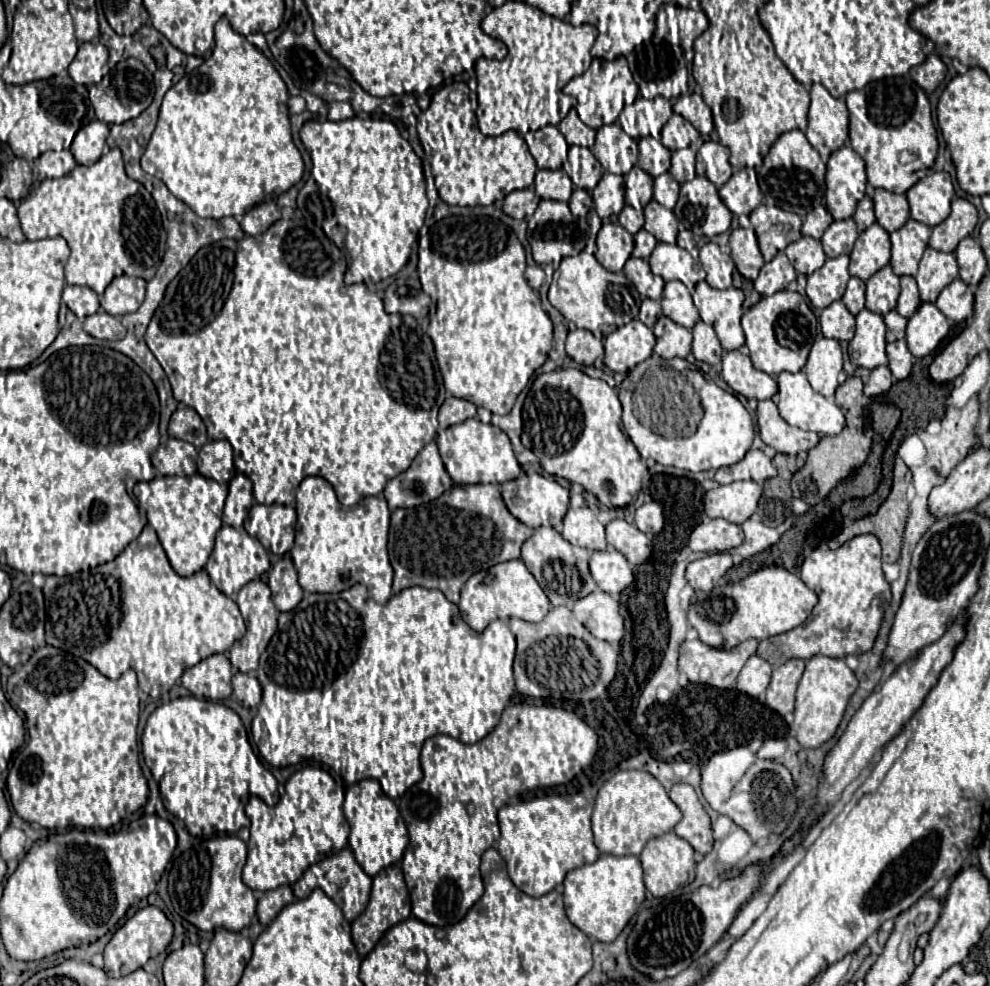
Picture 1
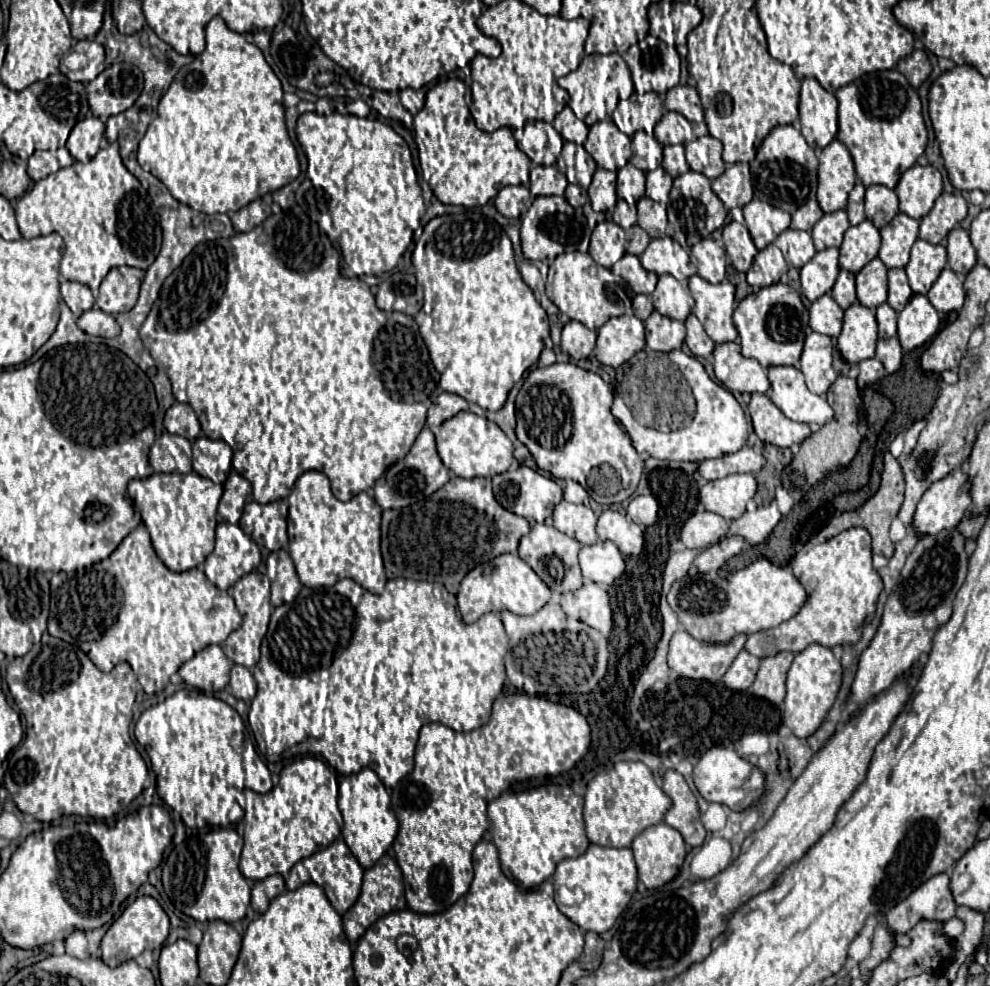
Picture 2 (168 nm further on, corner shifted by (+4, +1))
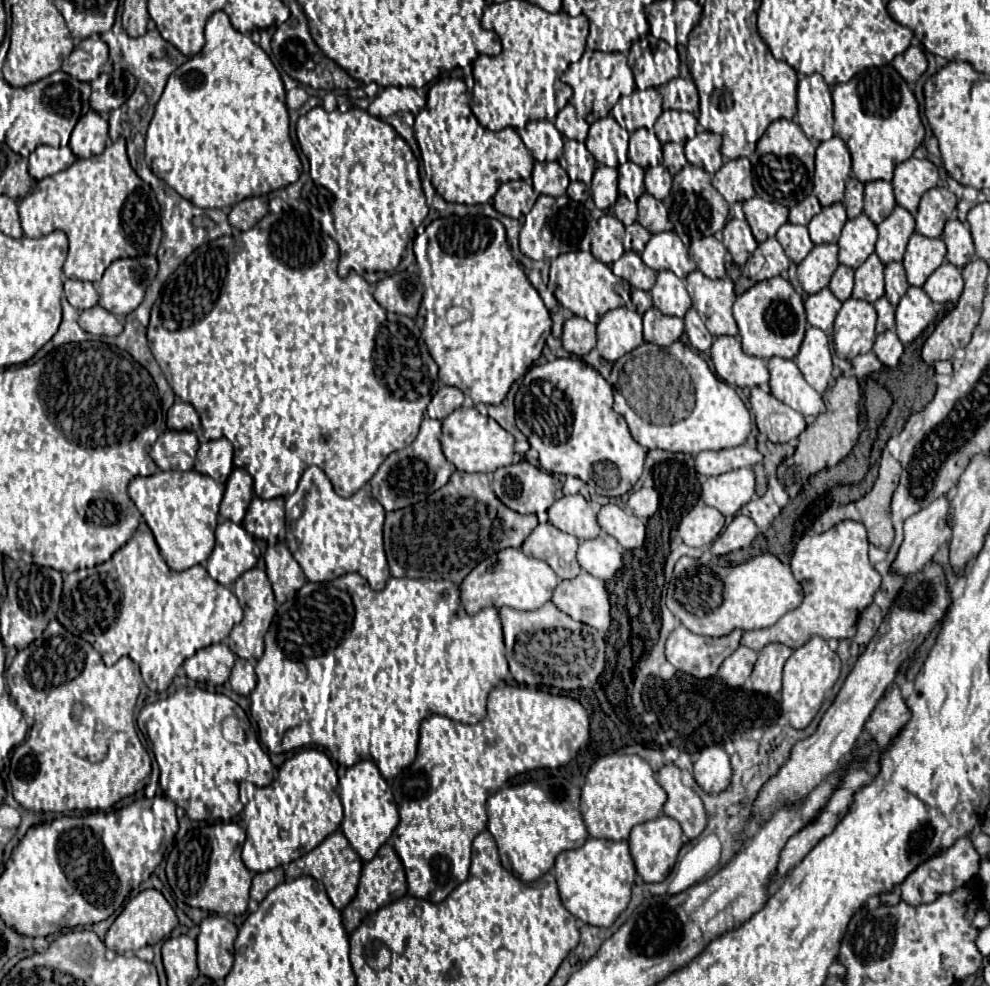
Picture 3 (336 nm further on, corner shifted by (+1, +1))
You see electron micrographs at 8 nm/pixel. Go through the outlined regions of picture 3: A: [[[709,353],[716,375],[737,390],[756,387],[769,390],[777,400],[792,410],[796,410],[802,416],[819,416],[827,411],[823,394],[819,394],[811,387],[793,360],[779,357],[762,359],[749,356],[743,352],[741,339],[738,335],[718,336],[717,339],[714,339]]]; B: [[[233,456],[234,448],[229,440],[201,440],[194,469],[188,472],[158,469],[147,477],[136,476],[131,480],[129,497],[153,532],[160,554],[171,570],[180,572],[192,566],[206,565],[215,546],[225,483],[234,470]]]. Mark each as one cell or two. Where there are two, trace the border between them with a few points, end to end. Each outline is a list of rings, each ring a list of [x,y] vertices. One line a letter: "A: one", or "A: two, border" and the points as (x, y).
A: two, border (768, 359), (769, 374), (769, 389)
B: two, border (194, 469), (209, 475), (224, 483)

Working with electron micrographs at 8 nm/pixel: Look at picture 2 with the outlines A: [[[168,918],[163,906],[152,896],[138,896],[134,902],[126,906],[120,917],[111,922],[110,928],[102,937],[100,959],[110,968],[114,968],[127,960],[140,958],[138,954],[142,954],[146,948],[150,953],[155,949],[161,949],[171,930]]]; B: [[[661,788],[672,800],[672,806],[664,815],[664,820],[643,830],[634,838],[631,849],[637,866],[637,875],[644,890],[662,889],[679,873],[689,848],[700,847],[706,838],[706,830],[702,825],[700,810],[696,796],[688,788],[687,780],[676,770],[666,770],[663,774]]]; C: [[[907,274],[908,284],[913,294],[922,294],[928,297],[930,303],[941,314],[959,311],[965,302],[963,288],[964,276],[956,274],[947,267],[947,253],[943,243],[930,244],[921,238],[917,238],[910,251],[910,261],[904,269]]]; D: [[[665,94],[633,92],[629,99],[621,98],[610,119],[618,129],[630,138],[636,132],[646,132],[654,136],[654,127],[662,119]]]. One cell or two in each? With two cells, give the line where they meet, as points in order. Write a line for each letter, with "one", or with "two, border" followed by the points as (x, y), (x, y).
A: one
B: two, border (663, 821), (671, 825), (681, 835), (684, 844), (688, 848)
C: two, border (946, 267), (939, 272), (925, 295)
D: one

